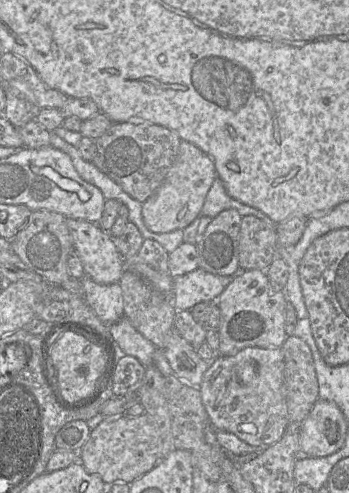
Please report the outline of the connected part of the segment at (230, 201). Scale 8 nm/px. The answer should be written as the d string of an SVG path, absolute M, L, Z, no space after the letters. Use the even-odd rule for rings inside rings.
M216 176L205 197L200 214L214 218L225 209L235 209L242 217L247 215L256 216L271 227L274 227L276 224L276 222L262 211L230 197L222 181Z

